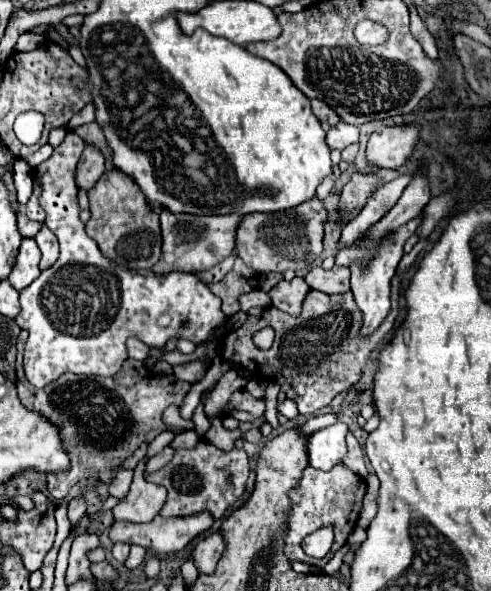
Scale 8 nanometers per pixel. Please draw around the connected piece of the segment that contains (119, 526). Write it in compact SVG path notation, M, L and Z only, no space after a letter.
M198 512L198 514L188 514L188 516L176 516L176 518L162 518L156 516L152 522L144 522L144 524L134 524L134 522L124 522L124 520L116 520L110 526L110 540L116 542L126 542L126 544L136 544L142 546L146 550L152 550L158 558L162 556L172 556L180 550L184 550L198 534L206 532L210 526L214 524L214 516L210 512Z

